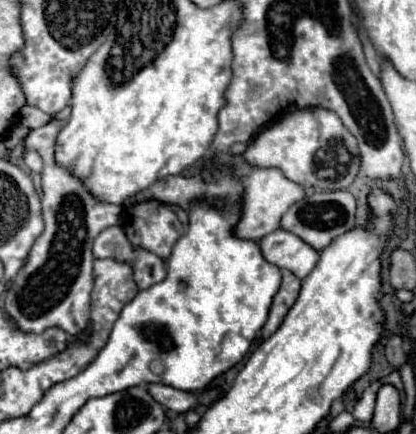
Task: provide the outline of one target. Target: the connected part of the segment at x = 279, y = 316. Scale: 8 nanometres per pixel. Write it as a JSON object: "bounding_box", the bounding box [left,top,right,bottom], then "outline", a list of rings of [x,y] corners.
{"bounding_box":[261,269,301,339],"outline":[[[283,269],[281,273],[283,273],[281,287],[279,287],[277,295],[273,297],[273,305],[271,305],[271,311],[269,311],[269,319],[267,319],[267,323],[263,325],[263,329],[261,329],[263,339],[267,339],[273,331],[277,331],[277,327],[279,327],[281,321],[285,319],[287,311],[293,307],[297,295],[299,295],[299,289],[301,289],[301,281],[299,281],[291,271]]]}

